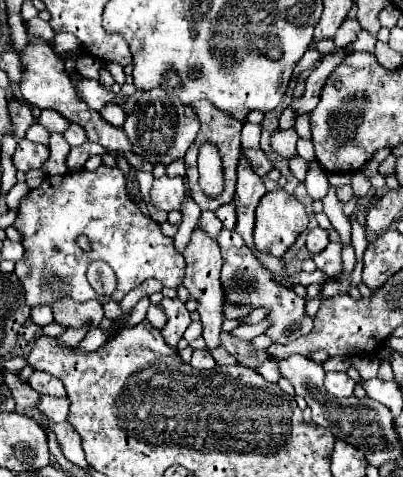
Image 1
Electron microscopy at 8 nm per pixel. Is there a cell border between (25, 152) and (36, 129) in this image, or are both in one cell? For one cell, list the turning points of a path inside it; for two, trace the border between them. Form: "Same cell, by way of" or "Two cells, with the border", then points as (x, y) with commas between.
Two cells, with the border (25, 138), (28, 138), (30, 141), (36, 143), (41, 143), (45, 146), (48, 145)

